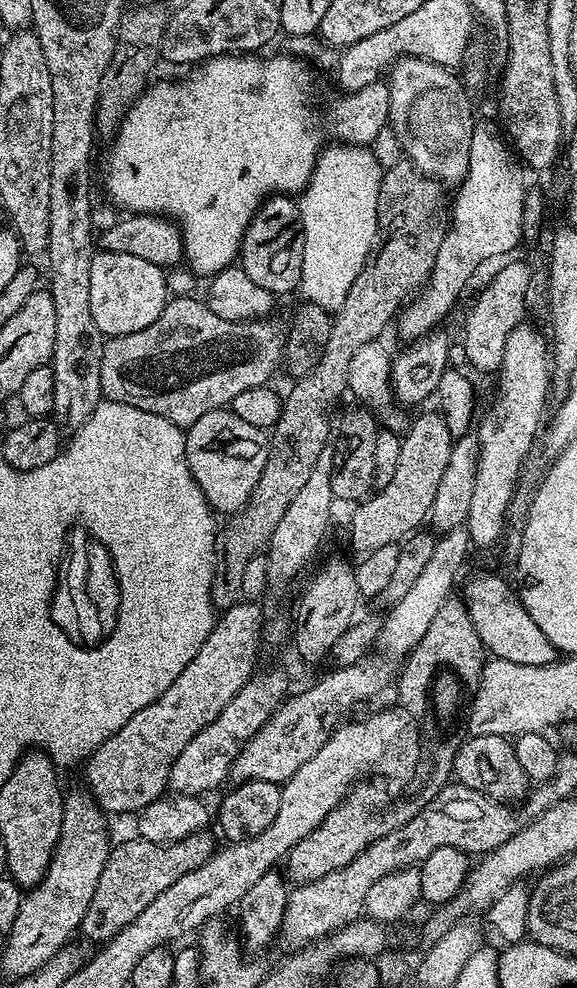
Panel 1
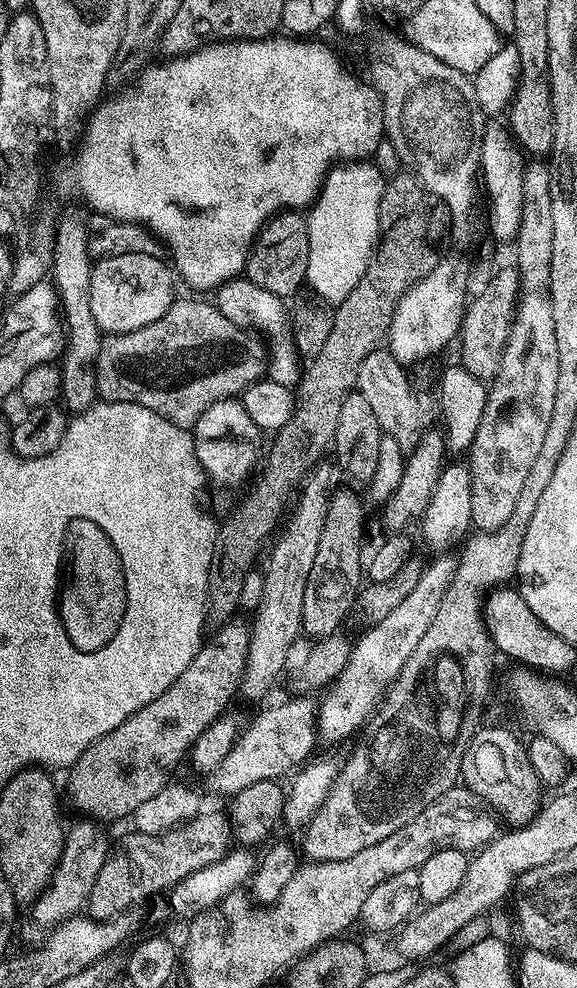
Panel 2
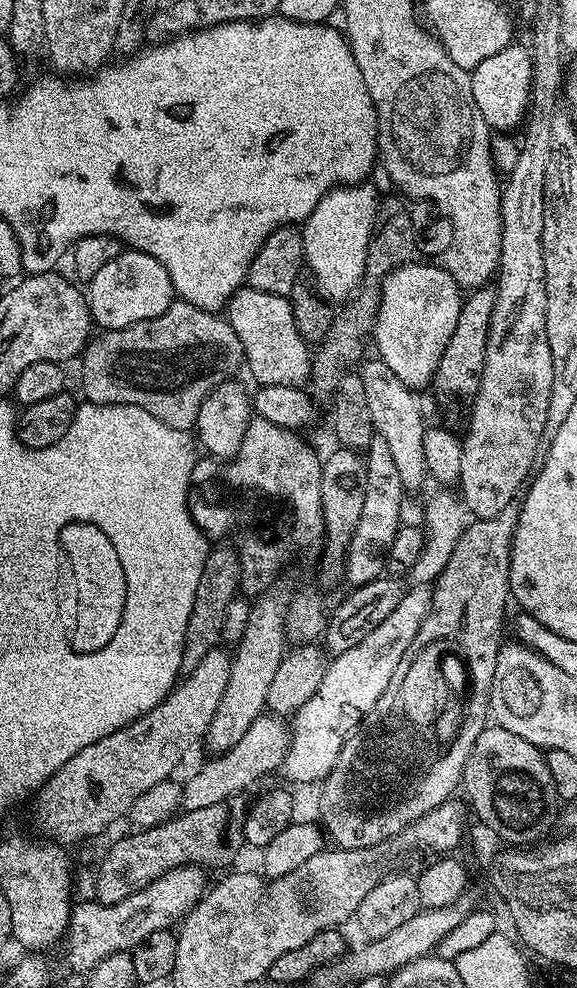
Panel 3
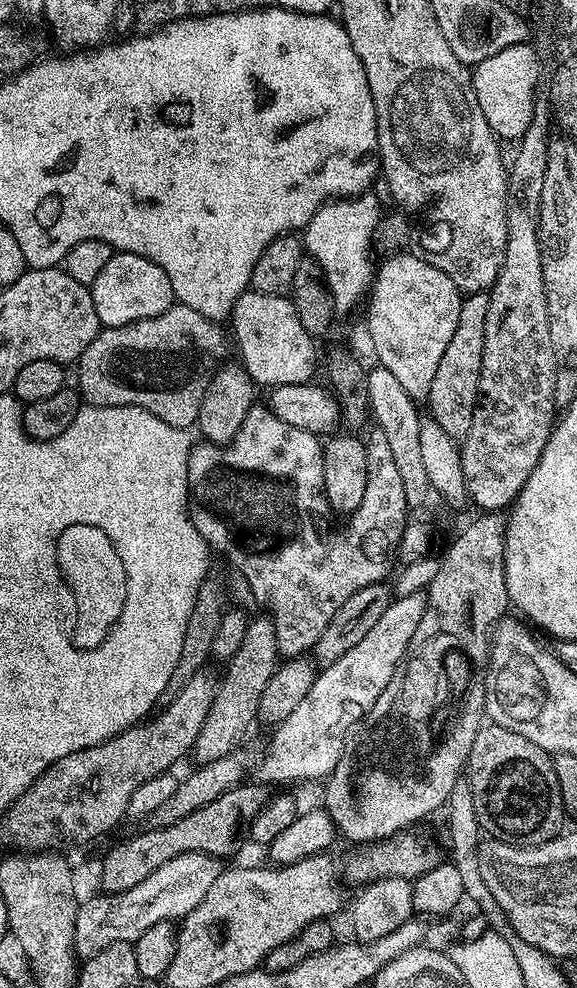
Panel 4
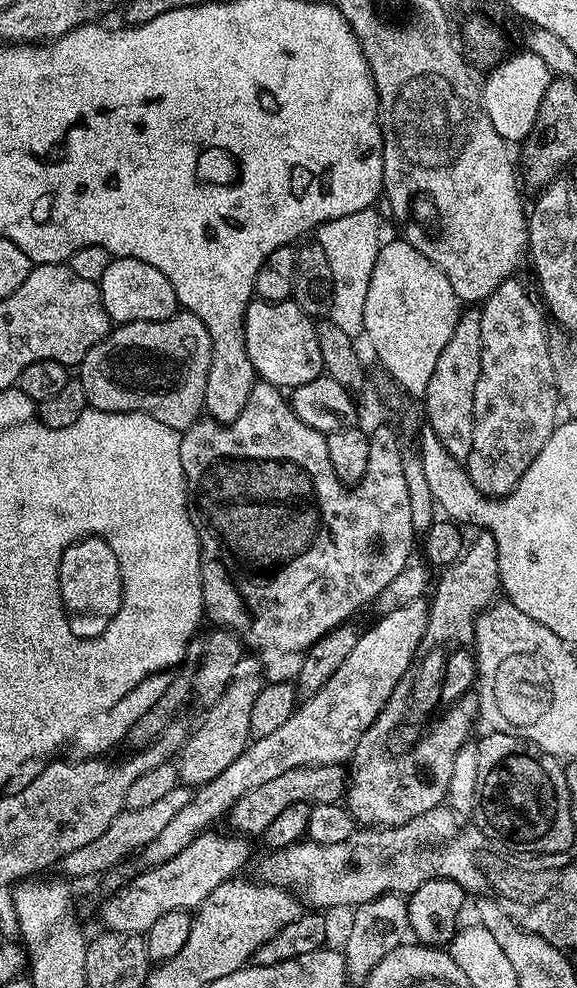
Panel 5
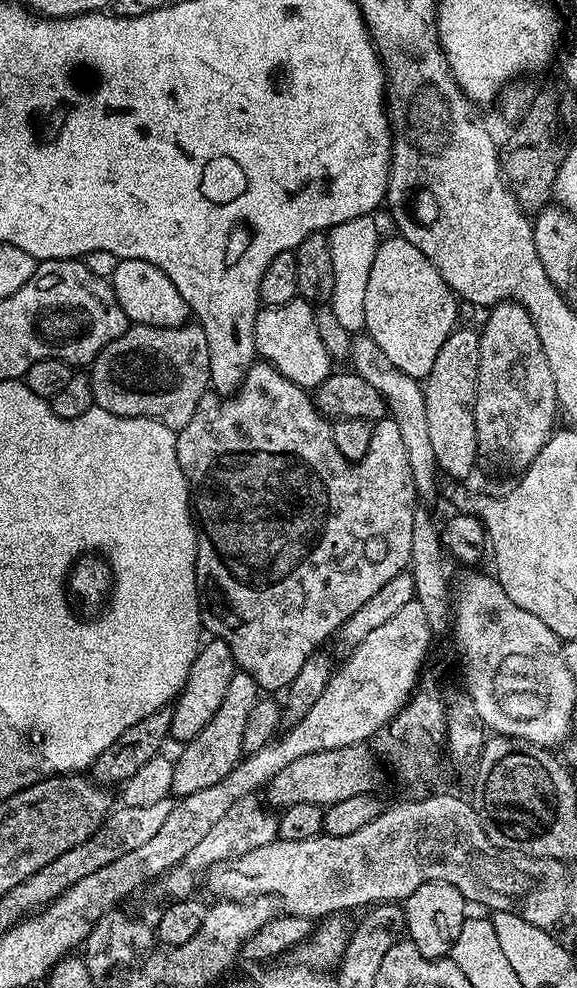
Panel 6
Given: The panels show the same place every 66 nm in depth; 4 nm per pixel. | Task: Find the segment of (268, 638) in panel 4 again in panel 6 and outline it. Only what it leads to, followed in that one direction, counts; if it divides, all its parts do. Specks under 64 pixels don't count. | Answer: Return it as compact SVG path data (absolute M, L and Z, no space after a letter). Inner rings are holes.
M237 670L230 678L230 690L226 690L226 698L222 698L222 706L218 706L218 714L206 722L206 730L187 741L184 748L174 760L174 786L172 796L179 798L198 794L198 790L206 790L214 786L214 782L222 782L230 770L240 763L245 755L242 746L242 734L246 730L246 718L250 710L254 710L258 699L258 689L254 678L248 672Z

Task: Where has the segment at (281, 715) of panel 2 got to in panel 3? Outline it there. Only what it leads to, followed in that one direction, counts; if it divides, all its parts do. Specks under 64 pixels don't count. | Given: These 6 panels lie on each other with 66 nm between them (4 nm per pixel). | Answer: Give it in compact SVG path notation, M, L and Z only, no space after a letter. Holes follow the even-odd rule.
M271 714L259 716L254 722L254 726L250 726L250 730L246 730L246 734L242 734L242 739L238 741L230 750L213 755L212 760L208 760L192 777L187 781L183 781L182 787L182 808L183 811L202 810L202 806L214 806L214 802L222 802L228 800L231 796L239 796L251 784L256 784L263 778L267 772L272 772L281 767L284 762L284 755L288 749L288 741L290 739L290 728L281 717Z

